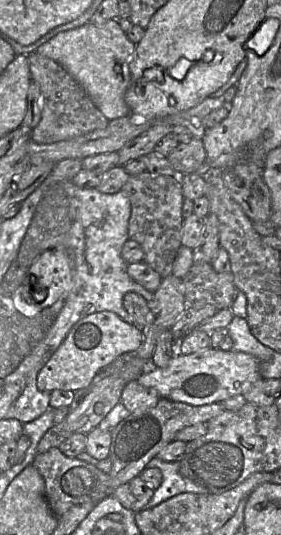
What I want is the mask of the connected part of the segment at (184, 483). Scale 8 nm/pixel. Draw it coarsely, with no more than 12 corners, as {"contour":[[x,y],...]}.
{"contour":[[157,457],[145,469],[158,468],[162,483],[146,508],[181,493],[209,494],[183,477],[179,462]]}

